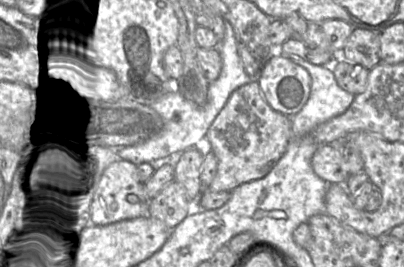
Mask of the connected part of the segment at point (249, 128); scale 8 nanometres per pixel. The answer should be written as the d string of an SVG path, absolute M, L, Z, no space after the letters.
M254 80L240 86L231 93L224 107L208 128L205 137L210 142L211 151L217 158L217 170L210 185L204 187L204 189L210 192L231 192L243 183L267 175L283 156L292 137L291 117L271 108L263 97L258 81Z

